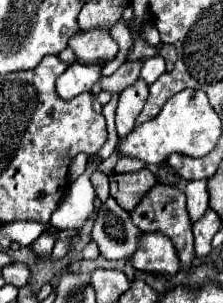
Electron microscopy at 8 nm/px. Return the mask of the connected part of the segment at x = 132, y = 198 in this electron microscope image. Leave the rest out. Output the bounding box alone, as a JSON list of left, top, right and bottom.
[109,170,157,210]

